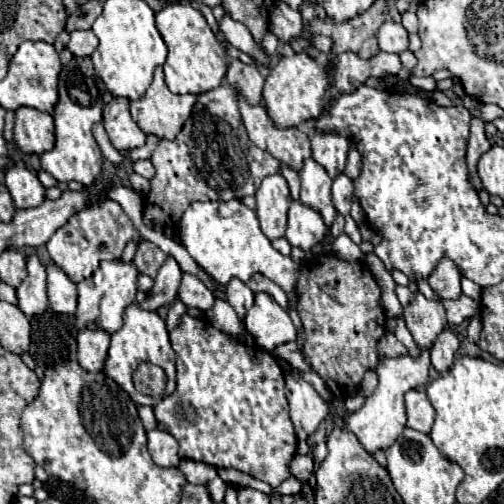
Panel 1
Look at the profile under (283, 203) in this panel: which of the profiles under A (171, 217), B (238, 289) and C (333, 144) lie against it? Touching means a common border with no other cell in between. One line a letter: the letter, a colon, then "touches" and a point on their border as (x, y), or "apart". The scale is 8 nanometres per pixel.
A: touches (262, 181)
B: apart
C: apart

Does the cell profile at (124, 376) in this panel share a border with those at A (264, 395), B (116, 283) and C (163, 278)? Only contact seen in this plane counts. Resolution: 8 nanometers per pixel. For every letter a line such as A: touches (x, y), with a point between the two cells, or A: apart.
A: touches (175, 364)
B: touches (122, 317)
C: touches (146, 310)

